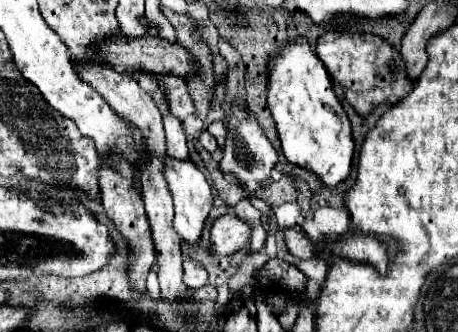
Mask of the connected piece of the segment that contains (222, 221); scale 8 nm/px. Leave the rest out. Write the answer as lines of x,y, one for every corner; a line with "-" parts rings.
223,215
223,217
215,219
215,223
211,227
209,253
217,255
217,257
233,255
233,253
241,251
249,243
249,239
251,239
251,229
243,219

